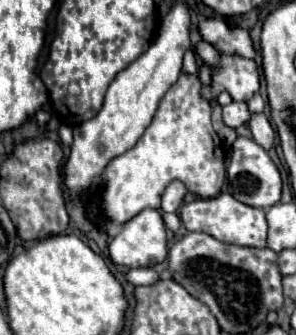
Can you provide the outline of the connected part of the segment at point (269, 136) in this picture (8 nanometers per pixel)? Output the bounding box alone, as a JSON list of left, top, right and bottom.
[249,113,273,149]

